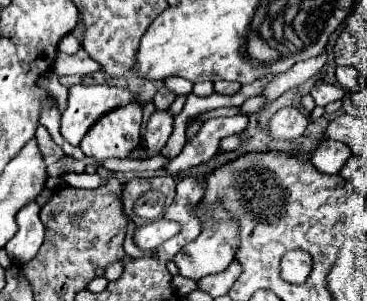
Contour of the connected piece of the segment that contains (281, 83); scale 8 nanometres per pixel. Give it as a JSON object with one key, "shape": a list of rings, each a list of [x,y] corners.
{"shape":[[[321,53],[321,55],[317,55],[317,57],[311,57],[311,59],[305,59],[305,61],[299,61],[299,63],[293,65],[289,71],[285,71],[285,73],[281,73],[277,79],[273,79],[273,81],[265,87],[263,95],[267,97],[267,101],[277,99],[277,97],[283,95],[287,89],[297,87],[297,85],[301,85],[303,81],[307,81],[309,77],[313,77],[313,75],[325,65],[325,61],[327,61],[327,55],[325,55],[325,53]]]}

